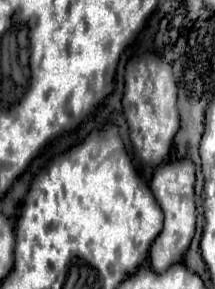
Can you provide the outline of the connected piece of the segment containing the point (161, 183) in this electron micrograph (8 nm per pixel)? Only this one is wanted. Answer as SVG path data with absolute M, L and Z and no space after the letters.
M190 157L176 159L176 161L166 161L154 171L152 177L152 191L164 211L164 229L160 235L154 239L150 247L150 265L154 271L162 273L166 271L172 263L182 261L196 229L196 203L194 203L194 161Z

